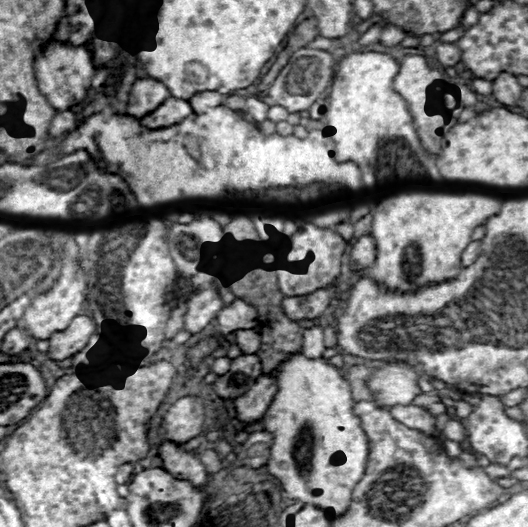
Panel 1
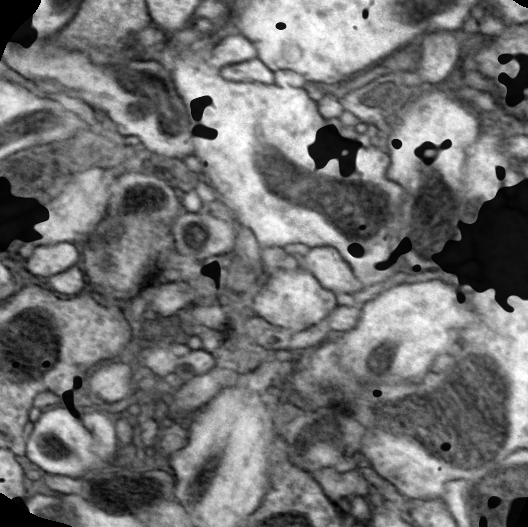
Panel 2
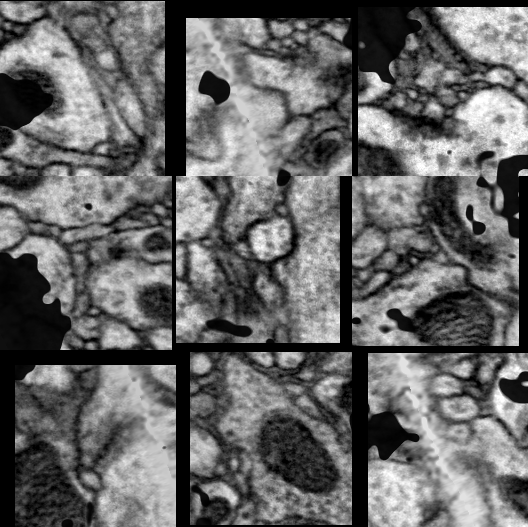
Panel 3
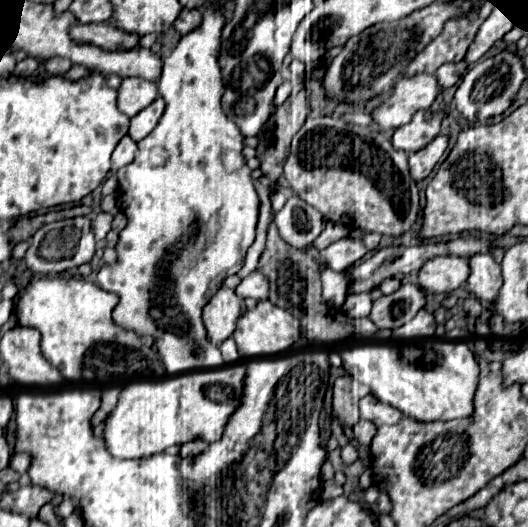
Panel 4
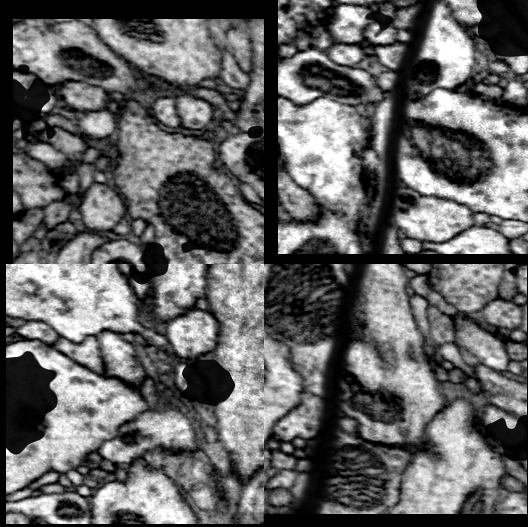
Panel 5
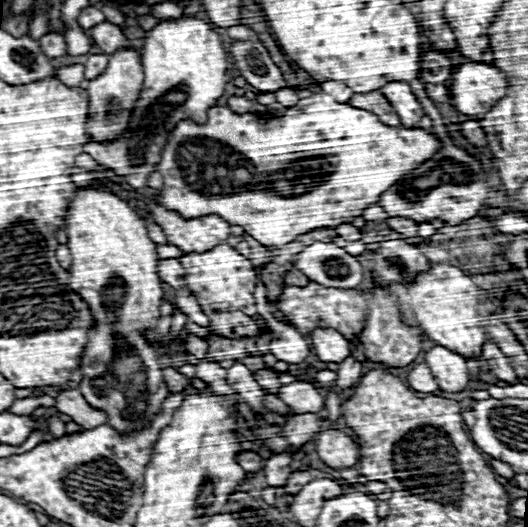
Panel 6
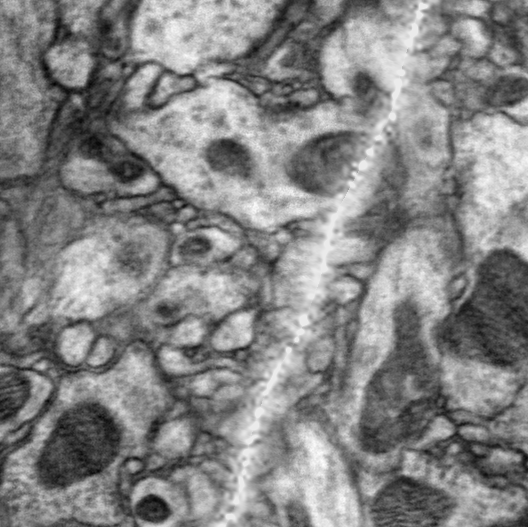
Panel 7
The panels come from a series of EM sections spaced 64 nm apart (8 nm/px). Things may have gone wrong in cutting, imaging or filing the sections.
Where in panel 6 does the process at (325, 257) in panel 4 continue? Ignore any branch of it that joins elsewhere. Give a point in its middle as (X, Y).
(331, 346)

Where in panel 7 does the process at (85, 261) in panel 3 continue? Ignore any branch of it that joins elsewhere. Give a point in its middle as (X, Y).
(264, 246)

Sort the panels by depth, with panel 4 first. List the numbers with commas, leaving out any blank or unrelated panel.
4, 1, 2, 6, 7, 5, 3

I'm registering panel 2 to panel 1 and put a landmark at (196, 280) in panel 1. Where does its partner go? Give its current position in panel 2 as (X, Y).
(188, 268)

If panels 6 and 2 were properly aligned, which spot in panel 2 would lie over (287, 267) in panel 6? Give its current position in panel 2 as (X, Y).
(242, 255)

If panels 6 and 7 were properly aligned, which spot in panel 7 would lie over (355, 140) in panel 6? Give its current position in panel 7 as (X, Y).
(188, 122)

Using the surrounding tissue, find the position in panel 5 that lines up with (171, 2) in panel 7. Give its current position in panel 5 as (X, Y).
(87, 268)

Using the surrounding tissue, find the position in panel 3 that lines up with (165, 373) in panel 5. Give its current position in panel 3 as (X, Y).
(244, 277)

